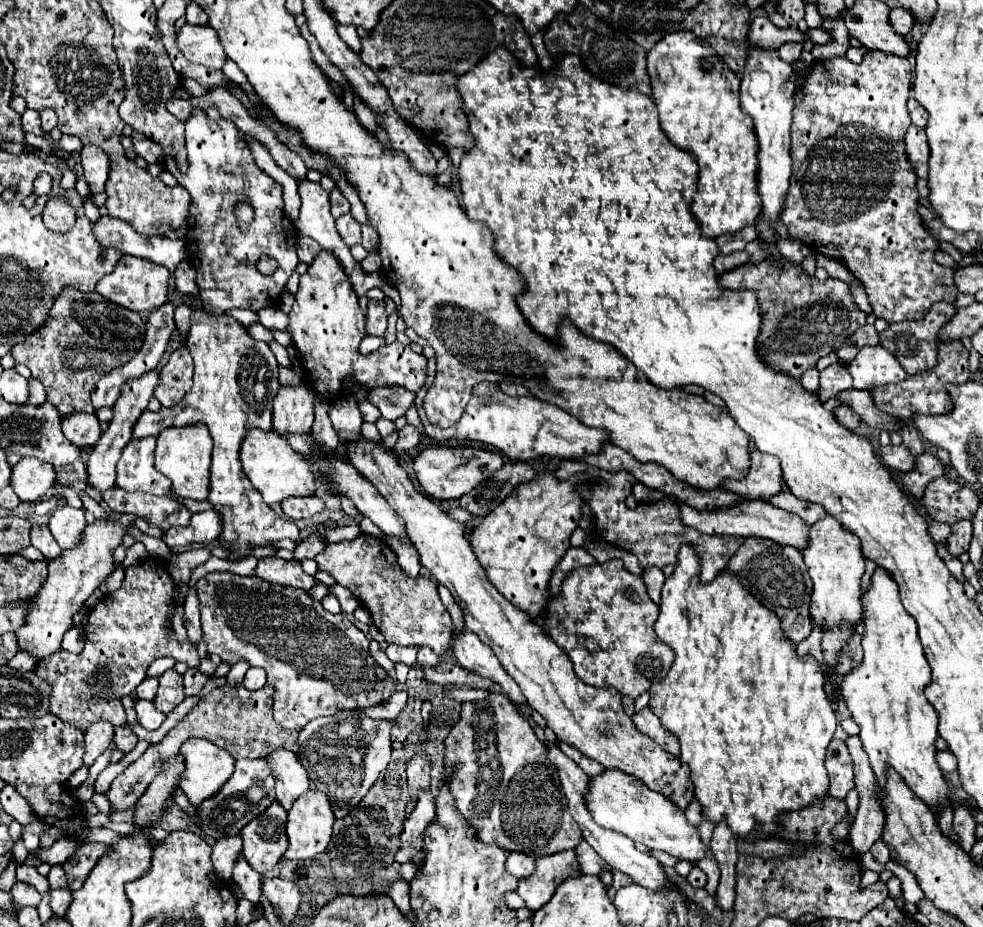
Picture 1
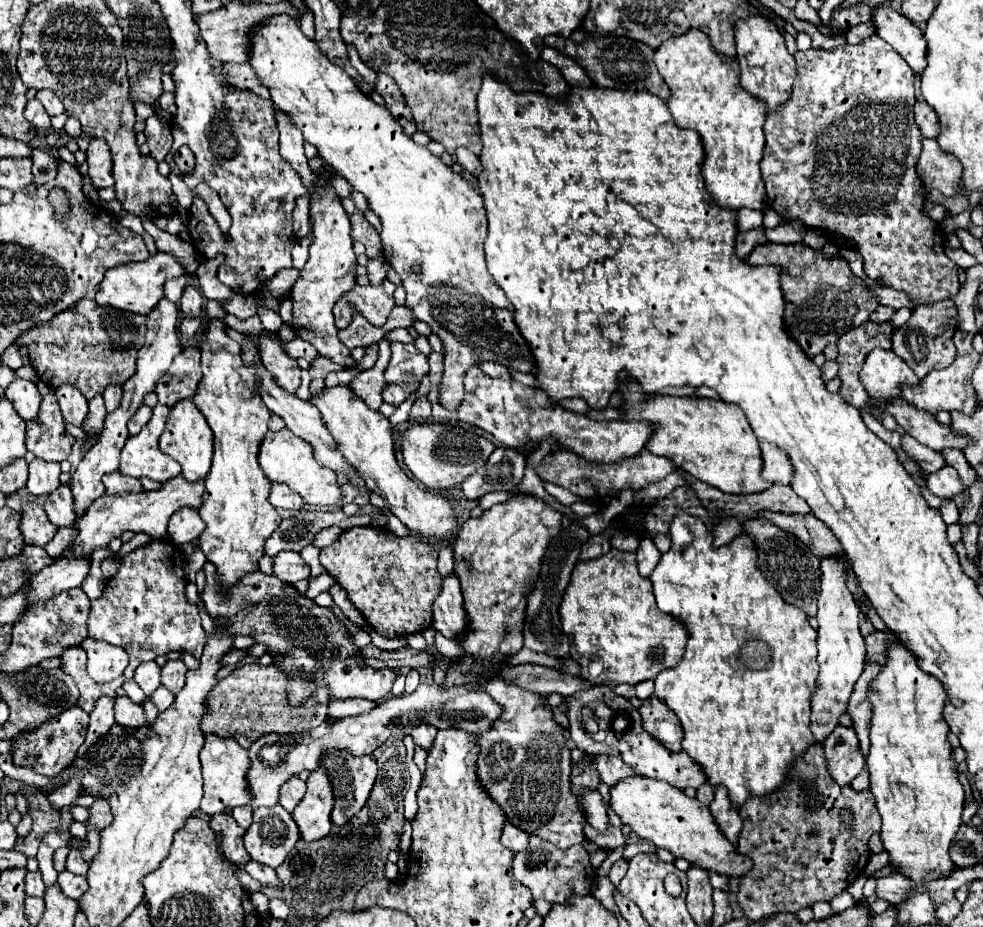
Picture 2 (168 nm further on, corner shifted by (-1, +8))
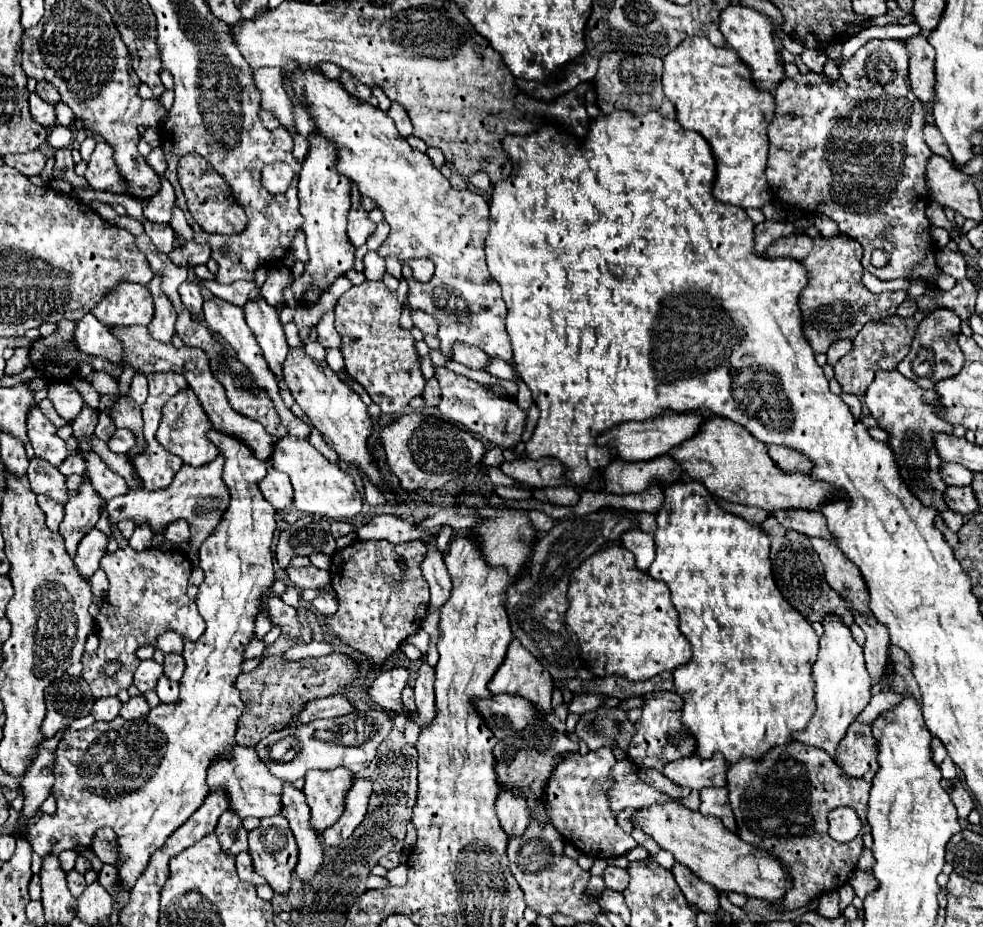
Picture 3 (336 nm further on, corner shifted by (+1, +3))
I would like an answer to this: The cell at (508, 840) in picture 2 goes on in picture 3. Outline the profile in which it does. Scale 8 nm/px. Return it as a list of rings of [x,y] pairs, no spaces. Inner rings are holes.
[[[500,791],[496,801],[496,813],[500,819],[500,827],[506,831],[508,837],[522,837],[530,821],[526,813],[526,801],[514,797],[514,793],[510,791]]]

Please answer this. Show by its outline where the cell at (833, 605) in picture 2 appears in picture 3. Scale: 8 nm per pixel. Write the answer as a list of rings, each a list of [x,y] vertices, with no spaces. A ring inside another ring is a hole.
[[[836,613],[826,615],[822,621],[824,635],[820,637],[820,651],[818,659],[812,667],[812,677],[814,677],[814,701],[816,701],[816,713],[806,725],[802,733],[794,733],[800,743],[822,747],[824,751],[834,757],[834,751],[842,737],[846,735],[848,725],[858,717],[858,713],[866,707],[870,701],[870,677],[864,665],[864,655],[862,647],[854,641],[850,627],[844,623],[844,619]]]

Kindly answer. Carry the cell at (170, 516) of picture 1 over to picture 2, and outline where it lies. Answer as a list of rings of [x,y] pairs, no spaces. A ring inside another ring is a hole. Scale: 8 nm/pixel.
[[[110,472],[104,476],[106,494],[124,494],[124,492],[142,492],[142,484],[138,478],[124,476],[122,472]]]

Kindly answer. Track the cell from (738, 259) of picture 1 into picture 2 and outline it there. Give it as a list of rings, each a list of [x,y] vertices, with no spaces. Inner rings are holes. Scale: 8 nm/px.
[[[756,228],[756,230],[748,230],[748,232],[740,232],[738,234],[738,240],[736,240],[736,254],[740,258],[748,258],[748,254],[760,246],[760,244],[766,244],[768,238],[764,234],[764,228]]]

